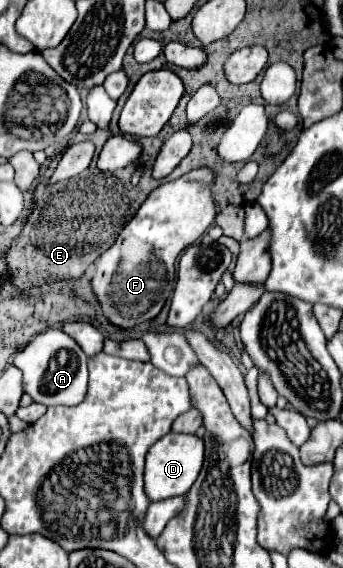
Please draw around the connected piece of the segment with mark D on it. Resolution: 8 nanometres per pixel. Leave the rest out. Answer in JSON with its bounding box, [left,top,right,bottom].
[143,433,205,503]

